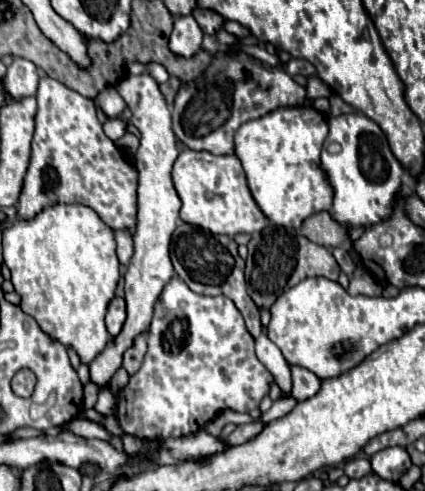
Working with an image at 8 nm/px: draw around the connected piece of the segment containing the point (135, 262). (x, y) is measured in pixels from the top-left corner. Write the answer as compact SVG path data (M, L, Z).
M150 73L142 75L128 75L116 83L116 91L126 101L128 109L132 111L130 123L140 131L140 147L136 151L136 171L138 171L138 223L134 233L134 255L128 263L126 271L126 309L128 319L122 327L122 333L108 343L108 347L90 363L90 379L106 387L110 377L122 365L122 353L132 345L132 339L148 331L152 309L162 293L164 285L172 279L174 267L170 261L170 237L178 223L180 199L172 185L172 165L178 159L178 145L176 135L170 123L170 109L166 97L160 91L158 81Z

